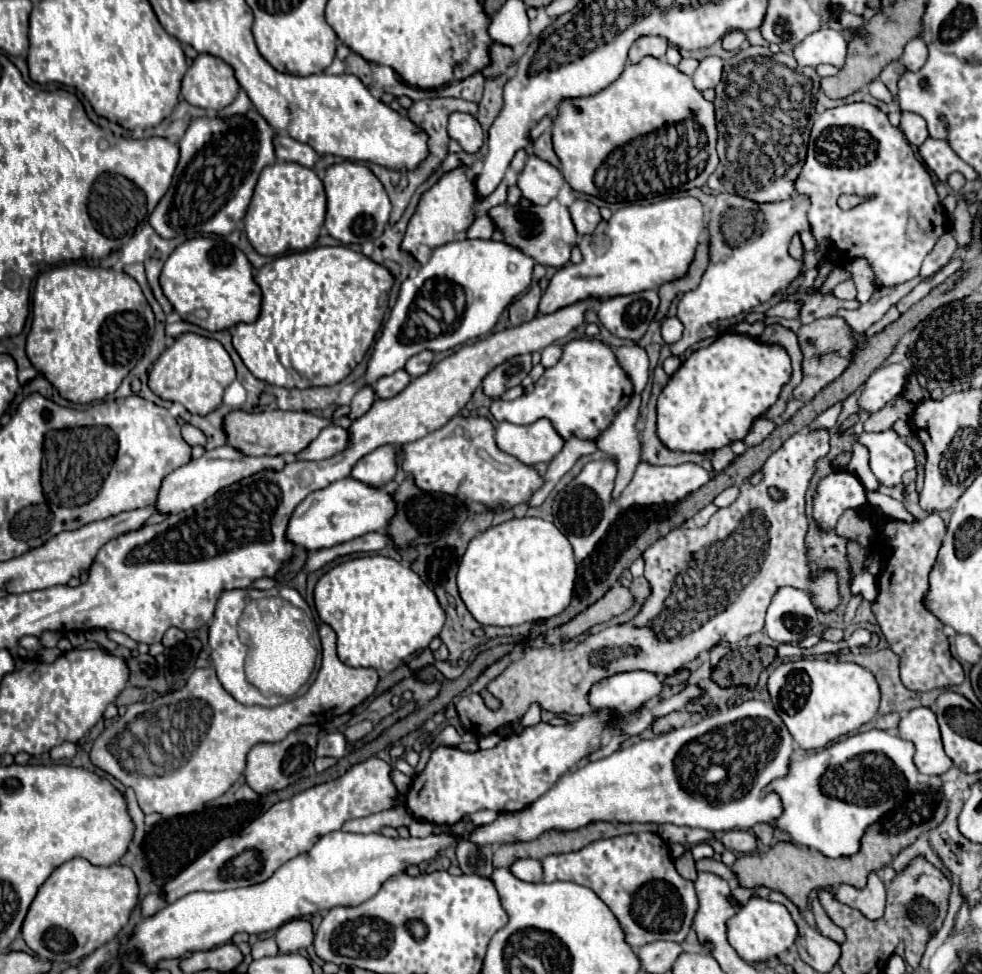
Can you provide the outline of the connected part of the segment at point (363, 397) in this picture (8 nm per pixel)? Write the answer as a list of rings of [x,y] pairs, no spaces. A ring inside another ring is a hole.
[[[362,387],[356,395],[354,395],[354,399],[352,399],[352,403],[350,403],[350,413],[348,413],[348,417],[354,421],[354,419],[358,419],[358,417],[362,417],[370,407],[372,407],[372,403],[374,403],[374,389],[372,387]]]

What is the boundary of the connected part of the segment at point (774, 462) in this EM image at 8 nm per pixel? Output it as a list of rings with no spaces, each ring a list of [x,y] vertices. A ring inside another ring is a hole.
[[[810,427],[794,433],[790,439],[782,443],[778,451],[774,451],[764,467],[760,469],[762,481],[758,485],[752,485],[750,479],[746,479],[740,485],[738,501],[730,507],[718,509],[708,525],[704,527],[688,529],[676,528],[666,537],[658,539],[650,549],[644,551],[646,559],[646,571],[644,577],[650,583],[650,595],[646,597],[642,611],[632,617],[628,623],[612,625],[596,635],[588,635],[582,643],[578,643],[574,649],[554,649],[554,647],[524,647],[522,659],[510,663],[496,679],[492,679],[486,689],[502,701],[502,707],[498,711],[490,711],[482,697],[478,693],[466,695],[456,703],[458,717],[468,733],[474,735],[488,735],[496,729],[500,729],[506,723],[512,723],[520,719],[528,707],[538,701],[542,709],[552,713],[568,713],[568,715],[584,715],[590,711],[588,707],[588,691],[594,683],[616,675],[618,671],[636,671],[644,669],[650,673],[656,673],[660,677],[668,677],[674,671],[682,669],[688,661],[696,659],[702,651],[712,649],[720,641],[740,641],[764,627],[764,613],[770,605],[770,599],[774,591],[782,585],[804,589],[806,593],[814,595],[816,607],[822,607],[824,611],[832,611],[840,605],[840,593],[836,583],[836,573],[824,571],[824,575],[816,577],[816,581],[810,579],[810,567],[808,557],[804,549],[804,533],[806,533],[806,515],[804,515],[804,495],[808,481],[814,475],[814,463],[816,459],[824,457],[830,451],[828,445],[828,431],[818,429],[812,431]],[[778,485],[778,489],[784,491],[784,501],[774,501],[768,495],[768,487]],[[654,629],[670,629],[670,641],[664,641],[654,633]]]

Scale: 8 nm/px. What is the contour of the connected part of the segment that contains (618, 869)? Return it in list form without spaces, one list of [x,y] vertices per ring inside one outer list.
[[[630,833],[622,837],[612,837],[612,839],[600,839],[590,845],[586,845],[580,851],[572,851],[566,855],[548,855],[542,859],[542,881],[544,883],[554,883],[554,881],[572,881],[578,885],[584,885],[592,889],[614,913],[618,919],[626,943],[632,949],[638,949],[646,943],[666,939],[674,943],[682,943],[692,927],[694,913],[698,909],[698,897],[694,891],[694,883],[686,881],[684,877],[678,875],[674,861],[670,859],[668,843],[658,835],[658,833]]]

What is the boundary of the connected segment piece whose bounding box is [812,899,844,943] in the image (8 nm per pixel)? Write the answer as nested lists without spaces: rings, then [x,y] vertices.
[[[818,899],[812,901],[812,913],[814,913],[814,917],[816,917],[816,925],[818,925],[818,931],[820,931],[822,935],[830,937],[830,939],[836,941],[836,943],[842,943],[842,941],[844,941],[844,931],[830,921],[830,917],[822,911],[822,905],[818,903]]]

